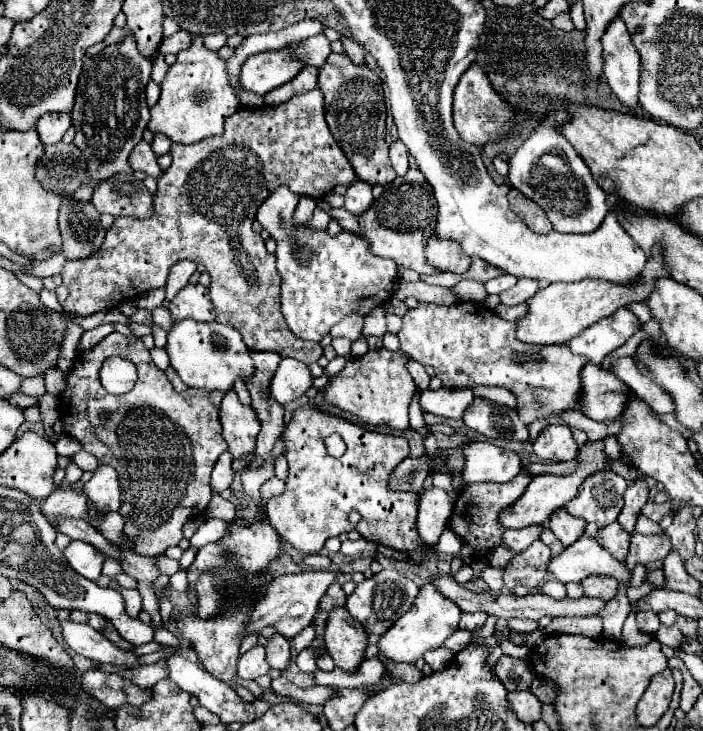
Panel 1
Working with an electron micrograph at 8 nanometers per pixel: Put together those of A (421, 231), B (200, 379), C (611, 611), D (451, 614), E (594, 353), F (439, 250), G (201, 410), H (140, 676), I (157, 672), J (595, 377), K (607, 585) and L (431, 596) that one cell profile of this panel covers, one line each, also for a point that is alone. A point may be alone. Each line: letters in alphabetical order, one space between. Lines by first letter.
A
B
C
D L
E
F
G
H I
J
K

